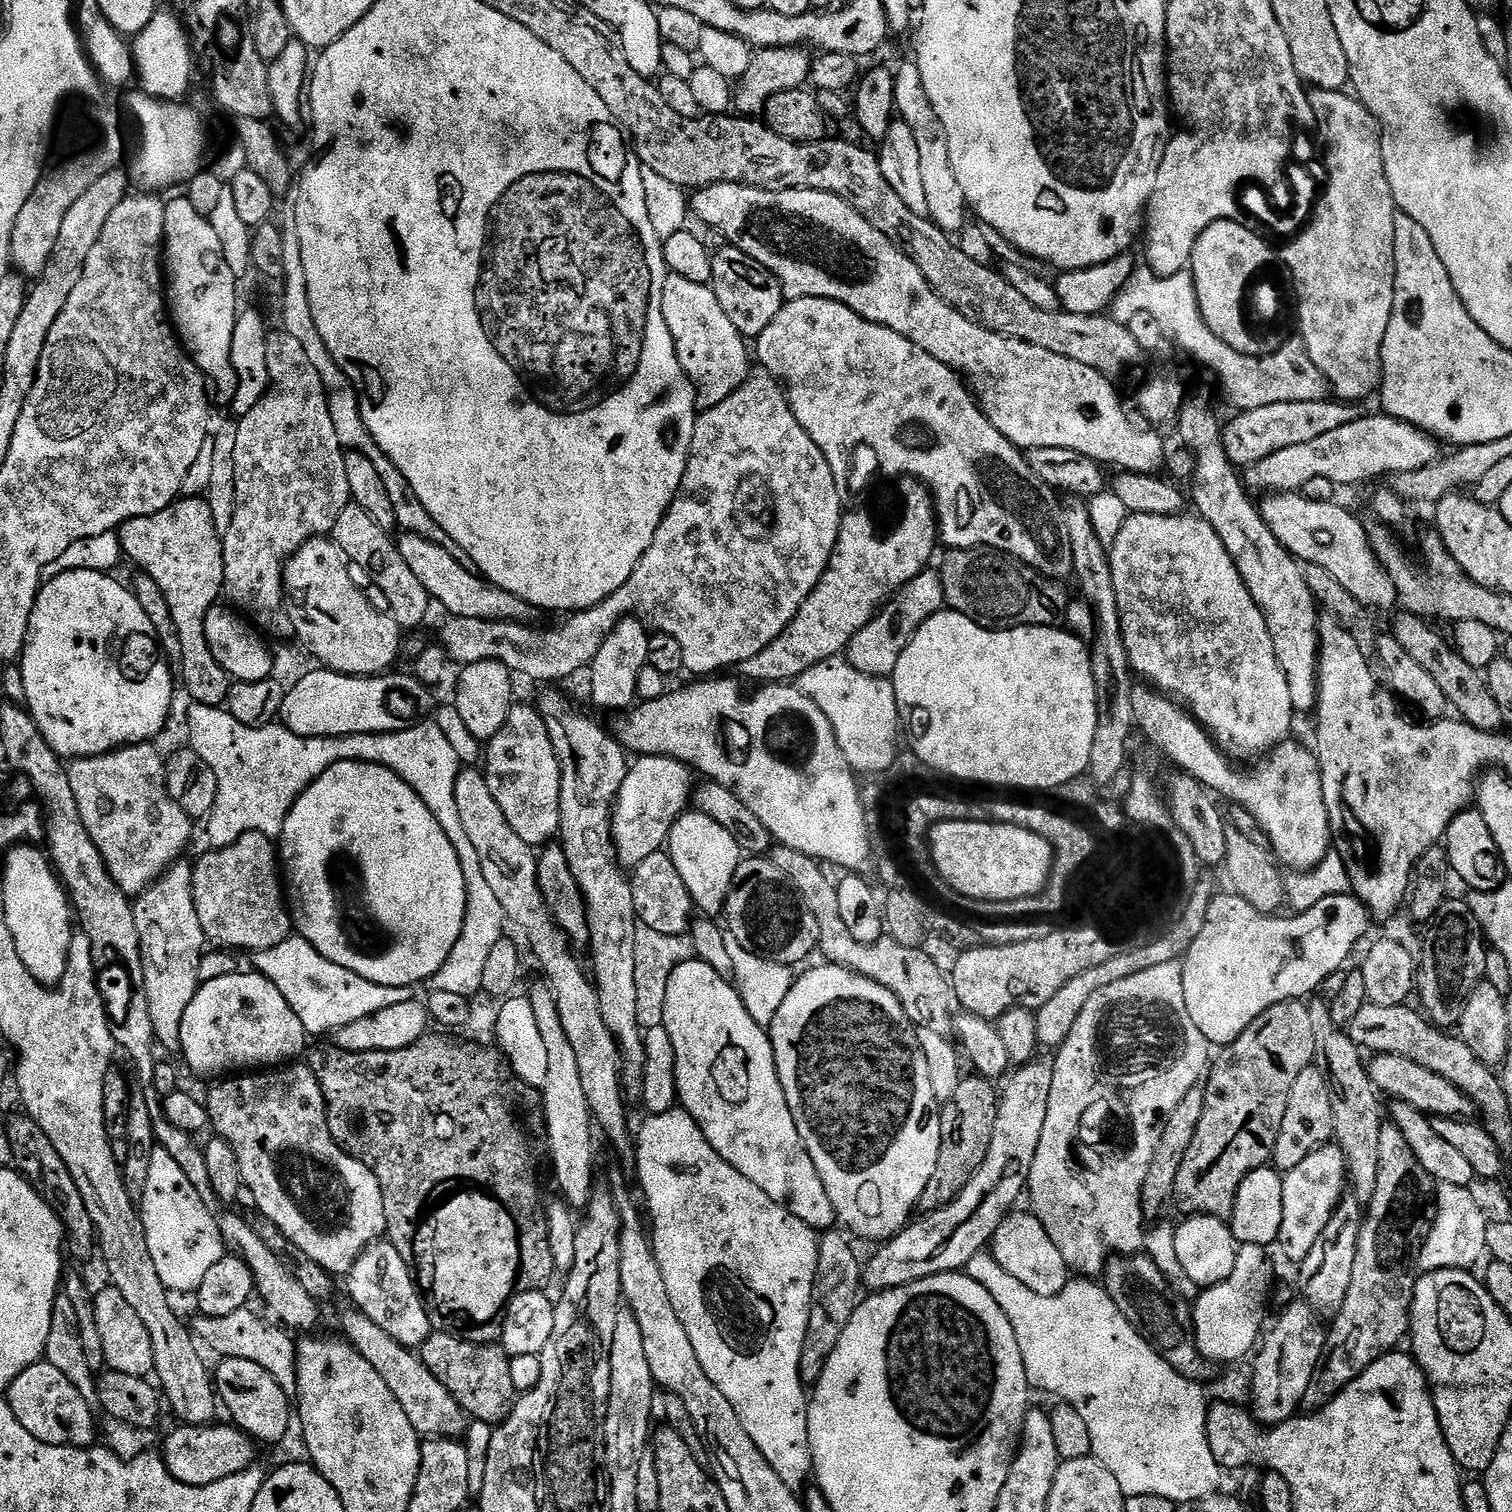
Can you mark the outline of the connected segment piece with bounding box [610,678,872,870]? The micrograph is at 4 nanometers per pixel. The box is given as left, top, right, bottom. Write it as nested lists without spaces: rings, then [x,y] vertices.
[[[720,678],[697,679],[700,680],[697,684],[688,684],[685,688],[678,689],[677,692],[665,691],[663,696],[637,703],[623,714],[617,715],[613,719],[616,721],[610,724],[617,742],[637,757],[670,756],[674,760],[680,760],[699,775],[701,772],[701,777],[726,786],[726,790],[738,794],[738,798],[742,798],[742,802],[746,802],[746,806],[750,806],[750,810],[754,810],[758,822],[762,822],[762,826],[766,826],[766,830],[772,835],[772,839],[777,845],[793,848],[802,854],[813,856],[814,859],[823,862],[825,865],[841,864],[844,870],[860,870],[864,863],[868,864],[872,852],[868,840],[866,820],[863,818],[864,809],[862,808],[862,802],[859,801],[859,790],[856,785],[857,773],[853,772],[852,767],[846,762],[846,758],[838,746],[838,738],[834,738],[834,730],[830,726],[826,714],[822,714],[822,710],[818,710],[818,706],[814,706],[814,702],[810,698],[806,698],[806,694],[802,694],[799,687],[788,682],[765,683],[763,686],[757,687],[757,692],[747,700],[746,697],[740,696],[738,686],[740,684],[735,679],[716,679]]]

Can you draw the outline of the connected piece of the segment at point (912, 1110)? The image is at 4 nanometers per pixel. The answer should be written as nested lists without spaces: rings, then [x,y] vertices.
[[[827,962],[821,965],[821,968],[810,969],[805,976],[795,977],[792,988],[786,994],[782,1006],[778,1007],[778,1012],[774,1014],[772,1024],[766,1031],[768,1039],[772,1041],[778,1078],[786,1094],[790,1114],[794,1114],[794,1126],[798,1126],[798,1134],[822,1178],[822,1186],[826,1186],[826,1194],[830,1194],[830,1202],[834,1202],[837,1221],[841,1225],[844,1223],[843,1227],[853,1237],[856,1235],[864,1240],[883,1242],[908,1227],[922,1198],[922,1190],[926,1190],[926,1182],[930,1182],[930,1174],[934,1174],[934,1166],[938,1166],[938,1150],[942,1146],[942,1104],[934,1094],[934,1086],[930,1086],[930,1070],[926,1066],[926,1054],[922,1054],[922,1046],[918,1042],[917,1025],[906,1014],[896,995],[886,990],[884,984],[879,984],[877,980],[863,976],[860,972],[851,972],[849,968]]]

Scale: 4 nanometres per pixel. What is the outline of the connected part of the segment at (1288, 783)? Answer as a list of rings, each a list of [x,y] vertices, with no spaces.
[[[1136,686],[1133,690],[1133,718],[1135,727],[1144,731],[1145,736],[1152,744],[1157,744],[1174,763],[1177,764],[1181,773],[1192,776],[1200,781],[1205,788],[1213,793],[1225,796],[1225,801],[1241,804],[1262,826],[1262,830],[1268,835],[1268,843],[1275,859],[1288,870],[1307,870],[1318,866],[1322,858],[1328,856],[1334,844],[1332,835],[1332,823],[1326,810],[1326,798],[1322,794],[1322,774],[1320,764],[1316,761],[1316,753],[1311,747],[1303,748],[1295,744],[1292,738],[1277,744],[1271,752],[1263,758],[1255,761],[1253,770],[1249,776],[1243,776],[1235,772],[1233,761],[1220,751],[1215,740],[1204,728],[1195,716],[1189,714],[1177,701],[1167,697],[1163,692],[1157,692],[1151,686]]]

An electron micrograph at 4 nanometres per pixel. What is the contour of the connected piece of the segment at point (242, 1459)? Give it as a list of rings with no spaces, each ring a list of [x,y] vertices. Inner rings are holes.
[[[213,1422],[203,1426],[176,1427],[180,1428],[174,1429],[165,1438],[162,1455],[170,1474],[186,1486],[210,1486],[214,1482],[222,1482],[222,1478],[230,1478],[230,1474],[238,1474],[257,1463],[257,1441],[231,1423]]]

